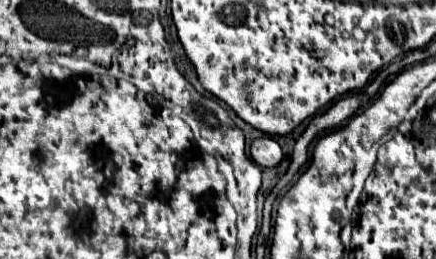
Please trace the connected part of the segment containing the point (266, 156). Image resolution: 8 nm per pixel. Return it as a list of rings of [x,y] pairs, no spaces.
[[[262,136],[262,138],[256,138],[250,146],[250,154],[252,154],[252,160],[260,166],[278,166],[278,162],[284,158],[284,152],[280,148],[280,144],[272,138],[272,136]]]

